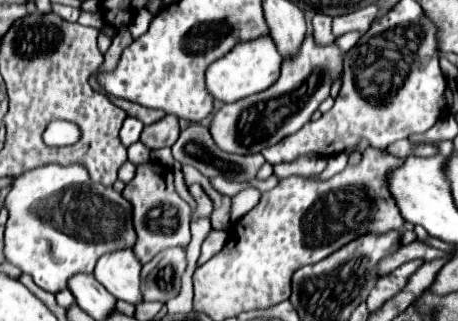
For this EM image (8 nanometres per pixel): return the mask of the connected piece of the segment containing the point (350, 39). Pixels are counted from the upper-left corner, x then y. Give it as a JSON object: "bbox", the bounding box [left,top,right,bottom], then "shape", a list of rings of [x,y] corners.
{"bbox":[335,33,361,53],"shape":[[[347,33],[347,35],[343,35],[343,37],[339,37],[337,41],[335,41],[335,45],[343,51],[343,53],[347,53],[357,41],[359,41],[359,37],[361,37],[361,33]]]}

